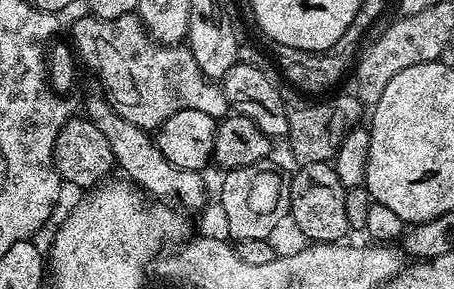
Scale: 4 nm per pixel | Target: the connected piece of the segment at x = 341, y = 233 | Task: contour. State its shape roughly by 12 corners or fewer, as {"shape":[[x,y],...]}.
{"shape":[[332,163],[300,165],[289,216],[306,241],[346,239],[345,187]]}

